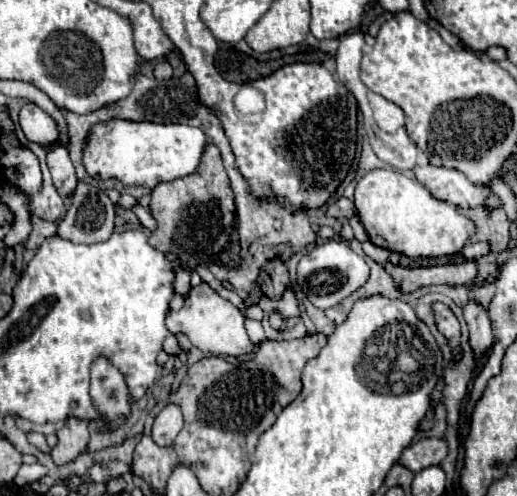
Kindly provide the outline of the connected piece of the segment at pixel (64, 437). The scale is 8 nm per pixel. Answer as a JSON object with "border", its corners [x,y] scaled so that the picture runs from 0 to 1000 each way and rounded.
{"border":[[[137,841],[130,857],[110,873],[110,881],[114,881],[114,893],[110,901],[103,901],[99,921],[106,938],[130,938],[168,905],[168,893],[172,893],[168,853],[161,845]]]}

